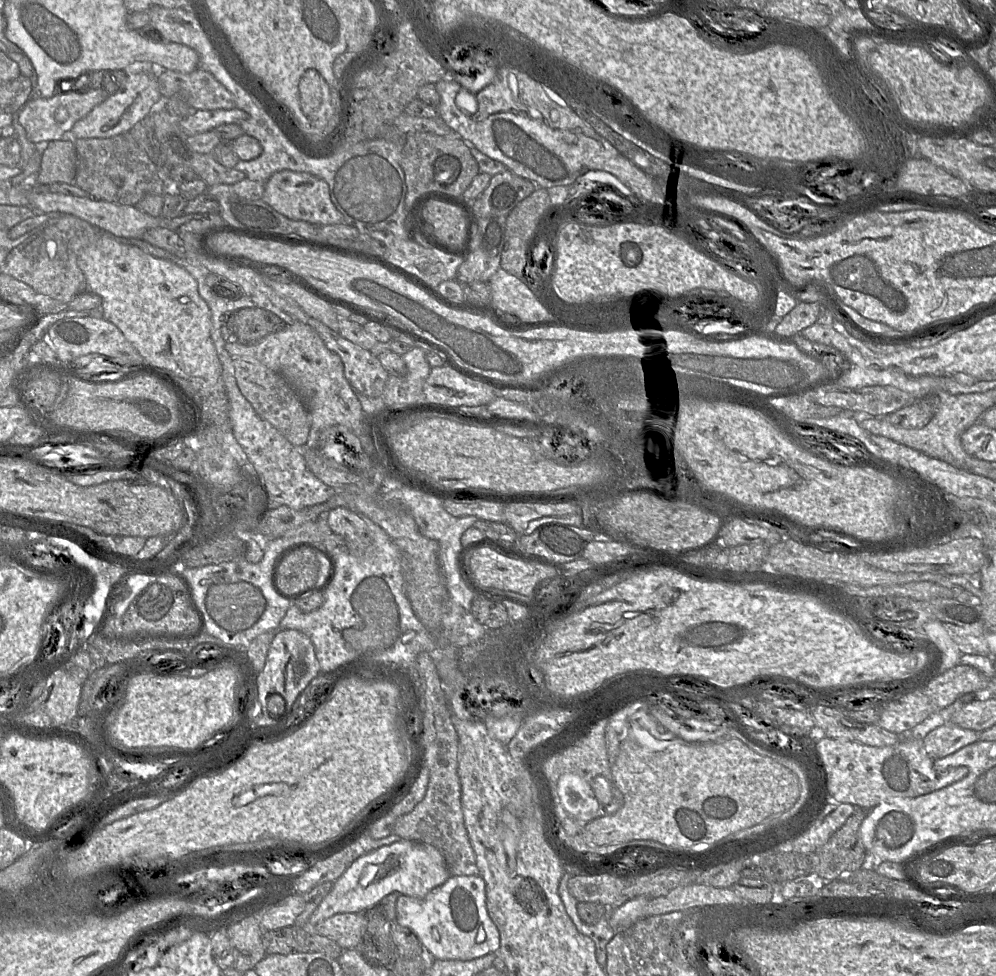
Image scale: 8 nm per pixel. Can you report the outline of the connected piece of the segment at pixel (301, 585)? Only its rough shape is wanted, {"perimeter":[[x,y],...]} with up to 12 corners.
{"perimeter":[[301,547],[280,564],[286,594],[319,586],[328,573],[320,550]]}

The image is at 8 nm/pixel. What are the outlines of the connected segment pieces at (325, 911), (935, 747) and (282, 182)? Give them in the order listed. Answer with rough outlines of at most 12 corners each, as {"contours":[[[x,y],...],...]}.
{"contours":[[[401,839],[356,859],[308,920],[423,899],[451,876],[434,846]],[[946,723],[923,747],[933,760],[979,740],[979,733]],[[275,172],[261,200],[291,220],[344,223],[327,182]]]}

